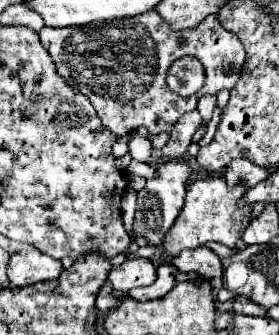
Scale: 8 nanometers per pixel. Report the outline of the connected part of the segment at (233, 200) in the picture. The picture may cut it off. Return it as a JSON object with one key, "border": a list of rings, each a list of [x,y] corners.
{"border":[[[210,177],[210,179],[198,179],[192,185],[188,185],[188,193],[184,197],[184,207],[178,219],[174,221],[174,227],[170,233],[166,233],[162,241],[162,257],[176,257],[182,249],[196,249],[208,241],[216,241],[228,247],[236,247],[240,241],[244,229],[250,223],[250,211],[252,207],[246,205],[246,209],[238,207],[238,201],[246,193],[246,187],[234,187],[232,191],[222,177]]]}

